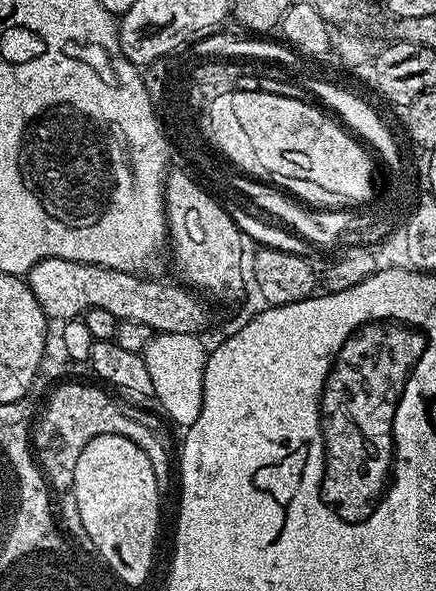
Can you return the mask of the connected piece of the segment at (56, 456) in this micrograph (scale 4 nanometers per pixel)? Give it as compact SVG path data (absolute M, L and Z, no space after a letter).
M93 384L59 385L54 390L45 413L36 417L35 427L31 432L31 447L45 479L51 486L73 485L75 462L79 462L83 446L87 446L91 438L99 438L99 434L119 434L123 438L131 438L135 446L141 445L141 426L145 420L128 416L120 408L122 405L104 387Z

